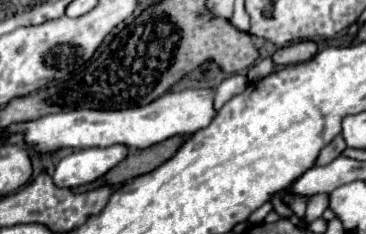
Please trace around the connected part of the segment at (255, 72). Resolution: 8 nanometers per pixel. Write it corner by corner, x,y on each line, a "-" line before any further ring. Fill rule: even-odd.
264,58
264,60
258,60
250,70
248,70
248,80
250,82
256,82
256,80
262,80
262,78
266,78
268,74
272,74
274,72
274,64
272,64
272,60
270,58

